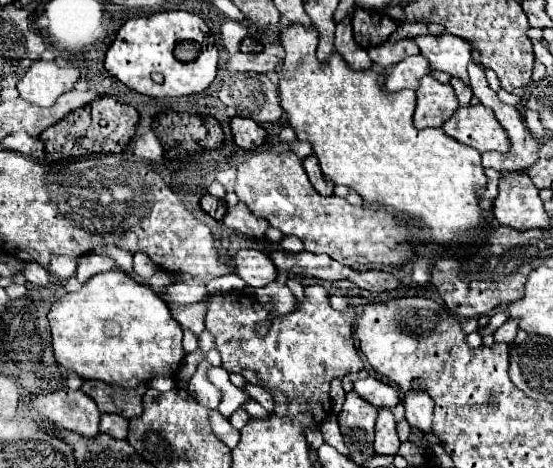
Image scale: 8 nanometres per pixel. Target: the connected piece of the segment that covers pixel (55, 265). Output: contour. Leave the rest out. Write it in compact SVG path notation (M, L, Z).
M55 256L55 258L51 260L49 272L51 272L53 276L65 280L65 278L71 278L71 276L73 276L75 268L77 268L77 258L73 260L73 258L67 258L67 256Z

